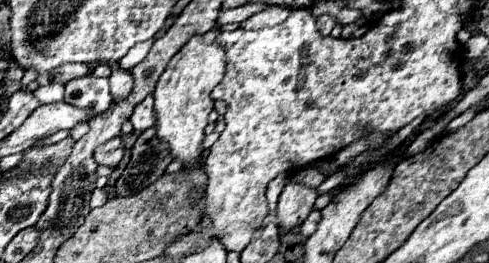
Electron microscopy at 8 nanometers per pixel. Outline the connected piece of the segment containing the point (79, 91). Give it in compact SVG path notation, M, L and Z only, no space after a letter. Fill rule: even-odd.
M92 74L74 78L66 84L64 100L70 102L72 106L92 108L94 114L98 114L112 102L110 82L108 82L108 78L96 78Z

